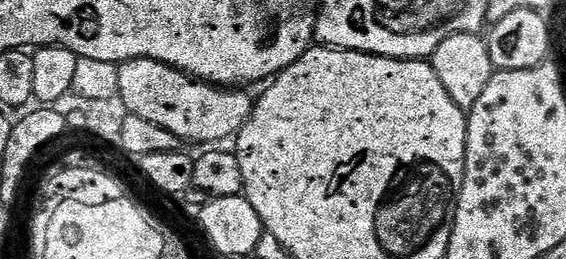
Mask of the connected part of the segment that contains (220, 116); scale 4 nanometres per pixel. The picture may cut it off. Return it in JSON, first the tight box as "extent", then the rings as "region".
{"extent":[118,59,254,145],"region":[[[131,59],[118,66],[119,102],[124,102],[124,111],[130,115],[143,117],[146,121],[154,121],[154,125],[162,125],[162,129],[170,129],[181,141],[188,139],[192,143],[208,143],[204,145],[220,145],[223,139],[231,140],[239,135],[240,130],[252,115],[254,99],[244,89],[225,89],[210,83],[194,79],[185,71],[174,69],[162,61],[153,59]]]}

